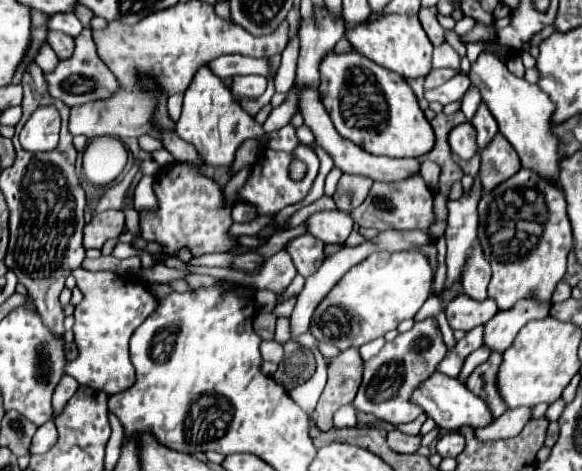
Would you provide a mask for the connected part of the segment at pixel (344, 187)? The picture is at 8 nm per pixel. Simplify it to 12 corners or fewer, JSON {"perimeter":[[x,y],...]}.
{"perimeter":[[345,173],[333,195],[349,213],[367,197],[373,181]]}

